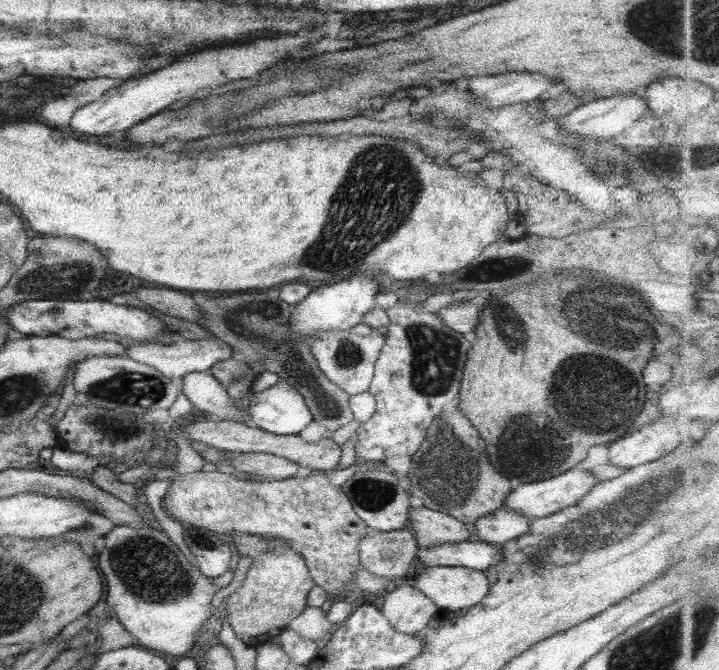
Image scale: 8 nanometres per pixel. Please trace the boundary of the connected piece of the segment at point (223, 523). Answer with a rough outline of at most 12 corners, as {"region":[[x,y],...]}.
{"region":[[324,472],[179,474],[183,526],[275,537],[341,599],[370,531]]}

